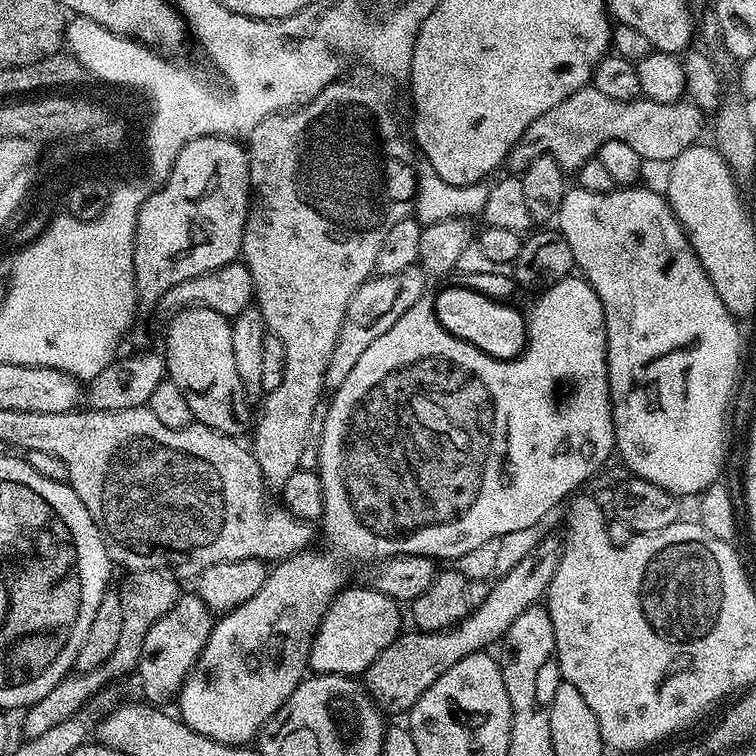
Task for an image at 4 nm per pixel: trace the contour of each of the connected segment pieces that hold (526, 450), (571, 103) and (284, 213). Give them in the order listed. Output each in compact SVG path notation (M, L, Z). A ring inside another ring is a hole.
M573 274L564 277L563 280L557 280L549 283L548 288L536 301L532 304L532 309L526 312L527 319L527 347L515 360L496 360L492 356L488 356L476 346L471 345L470 342L459 340L454 334L447 333L446 330L439 325L438 318L435 317L435 296L436 292L426 290L422 294L422 298L418 298L418 302L414 302L414 306L410 306L410 310L406 310L406 314L402 314L402 318L398 318L398 322L394 322L394 326L390 326L390 330L386 330L386 334L382 334L382 338L374 338L374 342L370 342L370 346L366 346L366 351L362 354L362 358L358 358L358 362L354 365L354 370L350 370L350 374L346 377L346 382L342 382L342 386L338 386L331 393L332 401L328 404L328 413L324 416L324 425L319 425L318 436L320 432L320 442L318 441L317 464L315 471L320 474L320 481L322 482L322 502L324 503L324 514L322 517L322 525L324 524L324 540L328 545L325 546L324 552L312 553L312 550L305 550L299 552L297 556L289 556L288 559L279 561L269 571L266 582L262 586L262 590L258 590L258 594L254 594L254 598L250 598L246 602L242 602L242 606L238 606L234 610L223 613L213 623L212 633L206 642L206 646L202 650L202 654L196 659L196 665L190 670L188 677L184 679L184 685L180 687L180 695L178 697L178 705L180 704L180 712L178 711L179 719L184 721L186 726L190 726L194 730L198 730L198 734L206 734L206 738L214 738L223 744L243 744L247 745L249 742L255 741L259 737L260 729L263 728L264 723L268 721L272 715L277 712L281 706L286 702L286 698L290 698L290 694L296 687L299 686L301 680L305 679L306 669L308 668L308 651L312 645L312 638L316 628L320 624L321 618L326 614L329 604L336 599L336 595L349 583L348 567L351 564L368 564L379 562L389 556L396 555L422 555L431 558L439 558L438 556L449 556L455 558L460 555L469 553L470 550L477 549L482 542L487 542L490 538L500 538L509 534L514 530L523 530L526 527L532 527L539 522L540 519L545 518L550 510L561 507L580 488L604 463L607 462L611 456L614 456L614 449L616 447L616 435L614 434L614 422L612 421L612 399L608 393L608 339L606 338L606 326L604 325L604 311L602 310L602 302L598 298L596 291L592 289L592 285L588 283L587 279L581 278L579 275ZM556 360L568 360L568 397L561 402L556 408Z
M595 86L579 88L570 94L554 110L546 110L522 134L522 138L508 151L507 167L513 173L523 172L534 158L545 154L553 156L566 170L577 170L586 161L595 157L604 143L611 139L626 142L639 154L644 162L664 160L671 162L682 154L691 144L701 139L700 131L704 128L705 113L698 105L681 98L675 104L654 102L637 98L635 100L615 100L606 98L602 90Z
M352 76L335 80L322 94L318 94L308 104L302 104L287 112L268 116L246 137L246 151L248 154L248 187L250 199L248 201L248 217L242 238L242 262L250 270L250 278L256 283L255 303L264 315L265 329L282 342L282 350L286 350L286 371L282 374L282 383L274 386L263 397L264 405L254 420L251 429L252 444L250 451L258 462L258 470L262 470L262 478L269 489L279 490L284 487L300 467L303 451L310 445L308 435L313 435L312 411L320 400L320 395L326 392L324 379L326 370L330 366L330 354L334 354L334 342L338 342L338 330L342 330L342 318L346 318L346 310L350 306L350 298L376 272L378 250L382 250L382 242L386 242L386 234L398 226L398 222L409 219L414 212L414 197L416 194L416 163L417 153L410 143L409 137L400 133L400 124L396 121L396 112L392 109L392 96L383 88L379 79L368 76Z

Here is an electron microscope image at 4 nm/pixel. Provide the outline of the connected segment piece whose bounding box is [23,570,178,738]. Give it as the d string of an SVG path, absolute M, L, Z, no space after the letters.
M132 570L127 573L124 585L118 588L122 598L122 635L118 641L118 646L110 658L102 666L98 666L94 672L76 672L60 679L58 686L46 694L46 698L38 698L38 702L29 704L24 716L24 733L27 738L38 738L38 734L50 730L50 726L58 726L58 722L66 722L74 713L80 711L84 705L88 704L102 689L109 687L110 682L116 682L119 676L124 676L127 672L135 673L140 663L142 654L142 642L146 642L146 634L170 606L174 606L178 589L177 581L168 574L141 574Z

